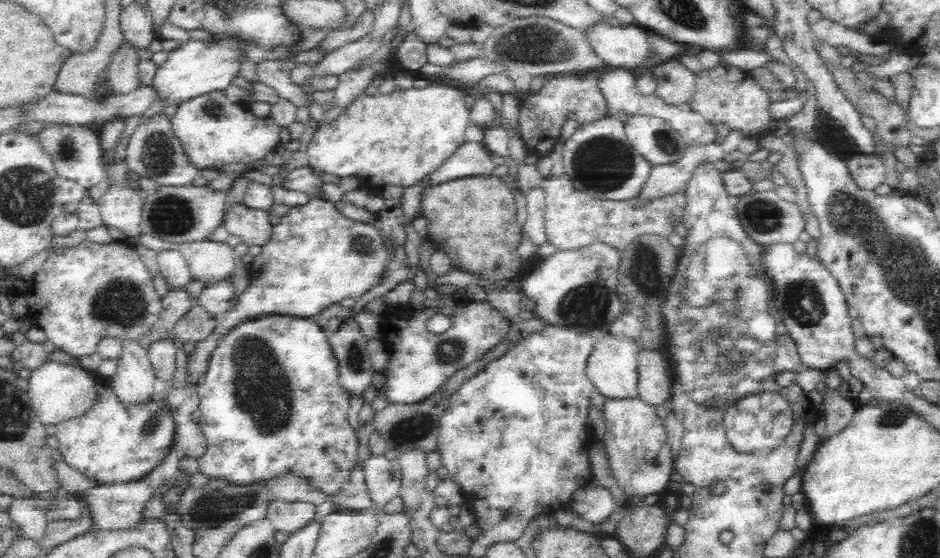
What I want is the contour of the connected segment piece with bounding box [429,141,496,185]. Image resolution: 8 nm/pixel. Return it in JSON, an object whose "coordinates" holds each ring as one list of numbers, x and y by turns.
{"coordinates":[[463,142,462,146,444,164,430,173,430,184,474,176,492,176,496,166,490,160,491,152,481,142]]}

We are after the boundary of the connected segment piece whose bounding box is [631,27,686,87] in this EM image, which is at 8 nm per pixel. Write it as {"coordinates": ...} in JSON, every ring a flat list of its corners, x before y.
{"coordinates":[[643,27,643,35,648,46,648,52,646,52,646,58,640,62,640,66,634,66,631,68,633,74,634,87,638,86,638,80,642,76,648,76,651,69,660,62,672,58,672,56,678,56,680,52,684,52,685,45,680,44,666,35,651,29,650,27]]}

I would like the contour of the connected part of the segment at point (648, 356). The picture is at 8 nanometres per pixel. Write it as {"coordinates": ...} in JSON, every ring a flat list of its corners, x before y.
{"coordinates":[[642,348,639,352,638,360,637,396,640,397,645,404,648,404,654,408,659,405,664,406,664,402,670,399,671,384,675,380,671,367,669,366,669,362,665,359,665,355,662,350,653,351,644,348]]}

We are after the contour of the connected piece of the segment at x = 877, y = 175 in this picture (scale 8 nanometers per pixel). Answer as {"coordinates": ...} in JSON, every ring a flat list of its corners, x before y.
{"coordinates":[[861,153,854,155,849,160,845,160,845,165,854,182,863,189,872,191,886,178,884,163,876,154,872,156]]}

